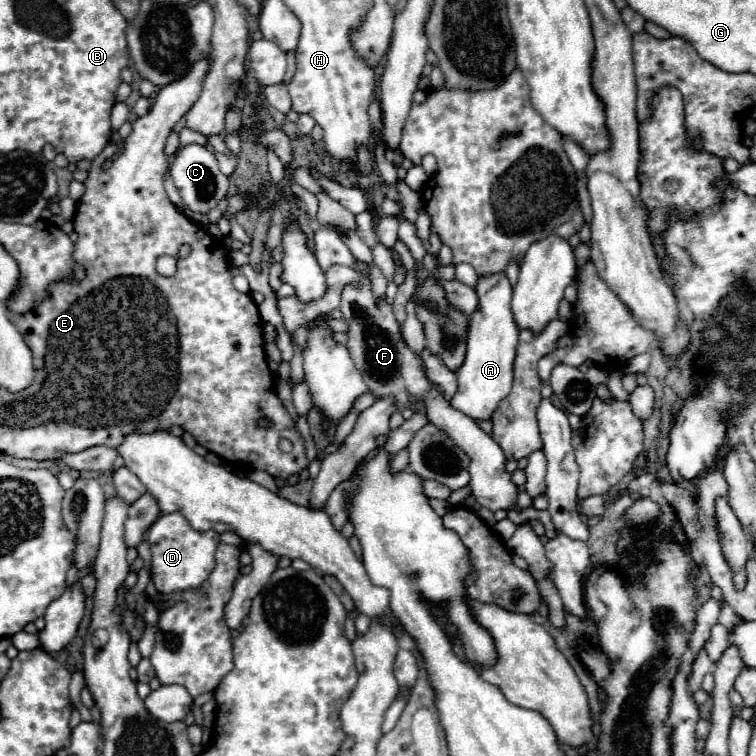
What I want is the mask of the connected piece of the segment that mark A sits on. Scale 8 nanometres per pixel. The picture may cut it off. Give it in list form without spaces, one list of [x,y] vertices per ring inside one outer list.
[[[506,274],[482,276],[478,280],[476,294],[480,304],[478,304],[478,310],[470,316],[468,352],[466,352],[464,364],[456,372],[458,390],[450,400],[450,404],[462,414],[470,416],[472,420],[490,420],[492,414],[498,410],[500,402],[510,394],[512,378],[514,378],[512,364],[514,364],[520,332],[510,312],[512,286]]]

